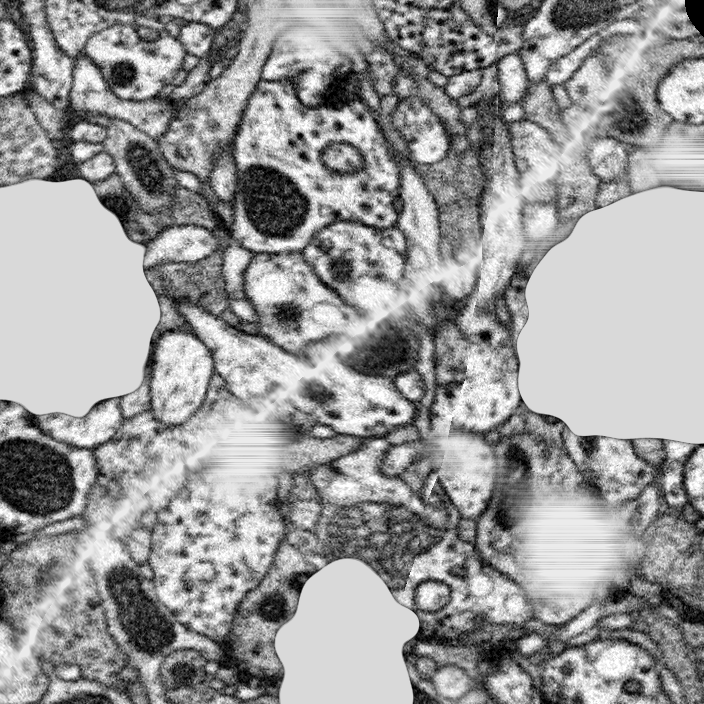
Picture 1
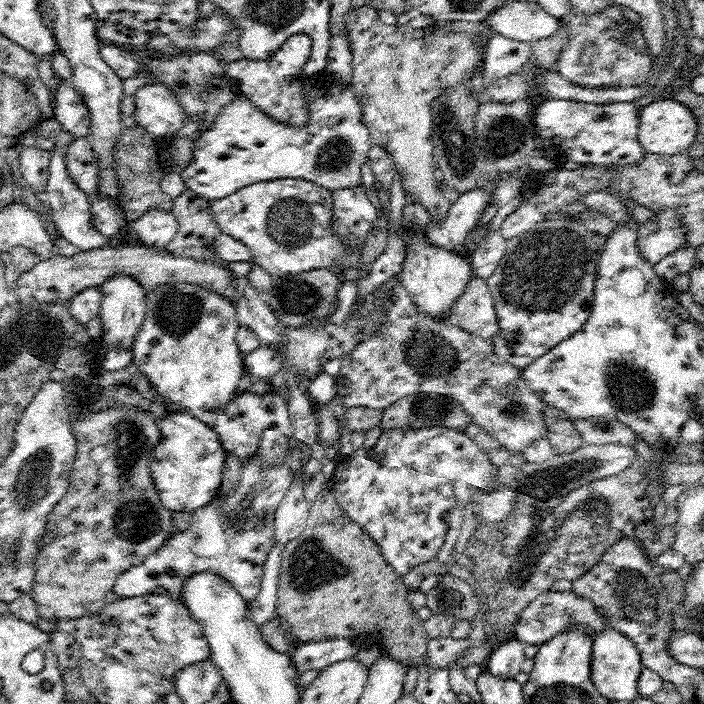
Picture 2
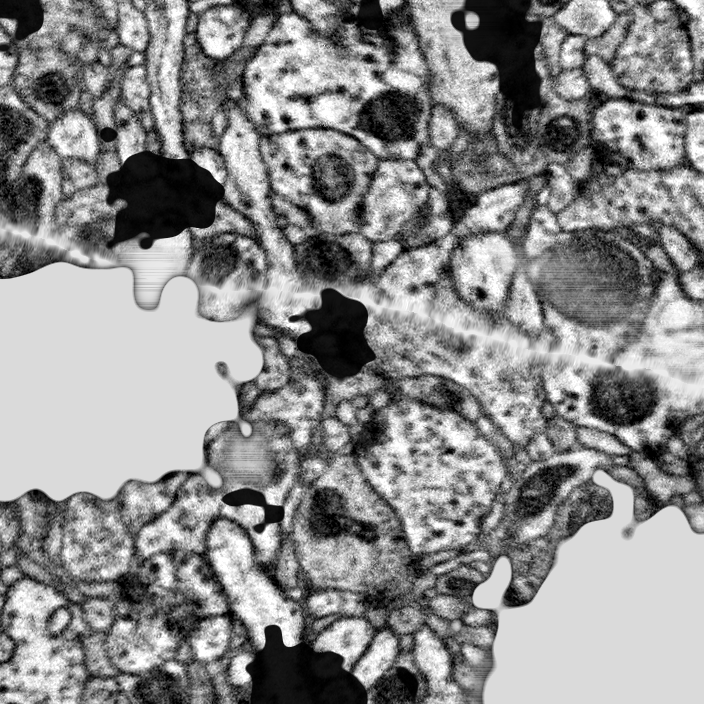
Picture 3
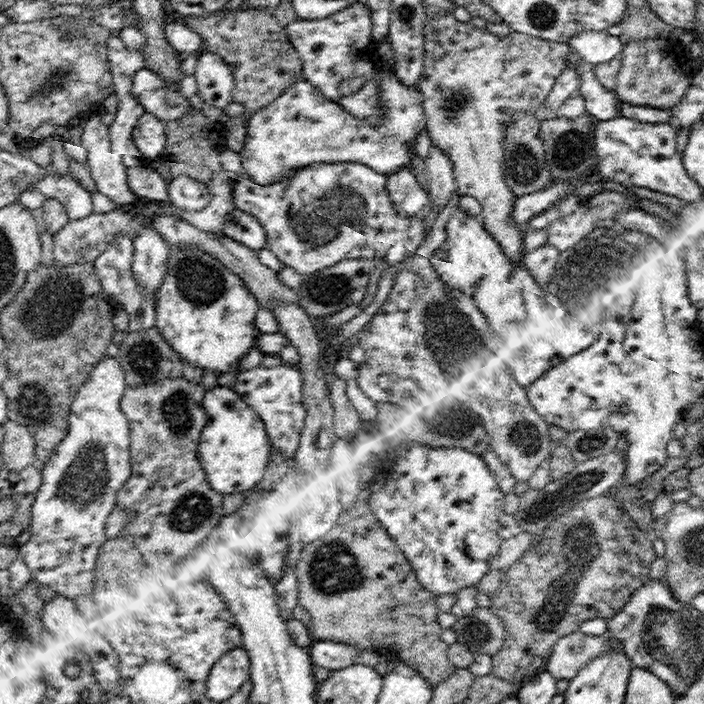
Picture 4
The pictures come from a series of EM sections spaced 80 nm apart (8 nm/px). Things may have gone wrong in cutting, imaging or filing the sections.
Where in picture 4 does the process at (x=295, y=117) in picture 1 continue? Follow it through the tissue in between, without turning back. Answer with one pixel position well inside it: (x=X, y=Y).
(x=302, y=126)

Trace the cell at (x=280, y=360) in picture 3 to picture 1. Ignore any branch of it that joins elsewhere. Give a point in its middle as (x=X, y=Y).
(x=401, y=456)

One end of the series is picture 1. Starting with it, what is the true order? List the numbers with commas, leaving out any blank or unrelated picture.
1, 3, 2, 4

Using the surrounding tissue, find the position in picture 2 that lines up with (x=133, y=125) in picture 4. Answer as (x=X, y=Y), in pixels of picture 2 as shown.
(x=71, y=153)

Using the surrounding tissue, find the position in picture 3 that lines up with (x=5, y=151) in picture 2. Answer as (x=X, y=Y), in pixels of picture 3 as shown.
(x=72, y=68)

